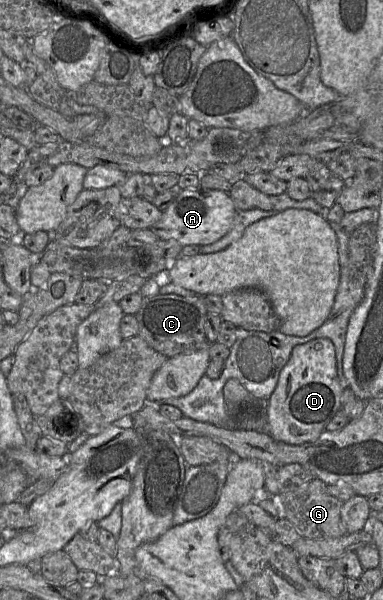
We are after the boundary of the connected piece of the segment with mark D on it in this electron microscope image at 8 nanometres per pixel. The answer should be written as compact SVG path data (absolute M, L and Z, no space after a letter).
M318 338L296 345L265 404L267 433L274 440L290 445L316 441L341 409L343 391L337 375L335 347L330 339Z

